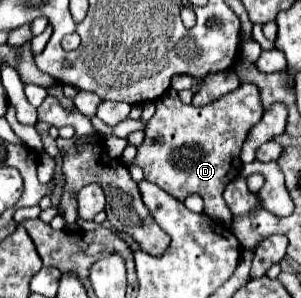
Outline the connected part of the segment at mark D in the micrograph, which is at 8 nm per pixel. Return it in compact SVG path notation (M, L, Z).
M241 84L237 90L203 108L183 104L175 90L167 90L155 106L157 112L145 126L145 140L137 146L133 162L143 170L149 182L157 184L177 200L185 200L189 194L197 192L207 206L207 214L217 218L217 222L231 226L233 216L225 206L223 190L239 176L243 168L239 160L241 146L249 130L261 120L263 108L259 90L253 84Z

